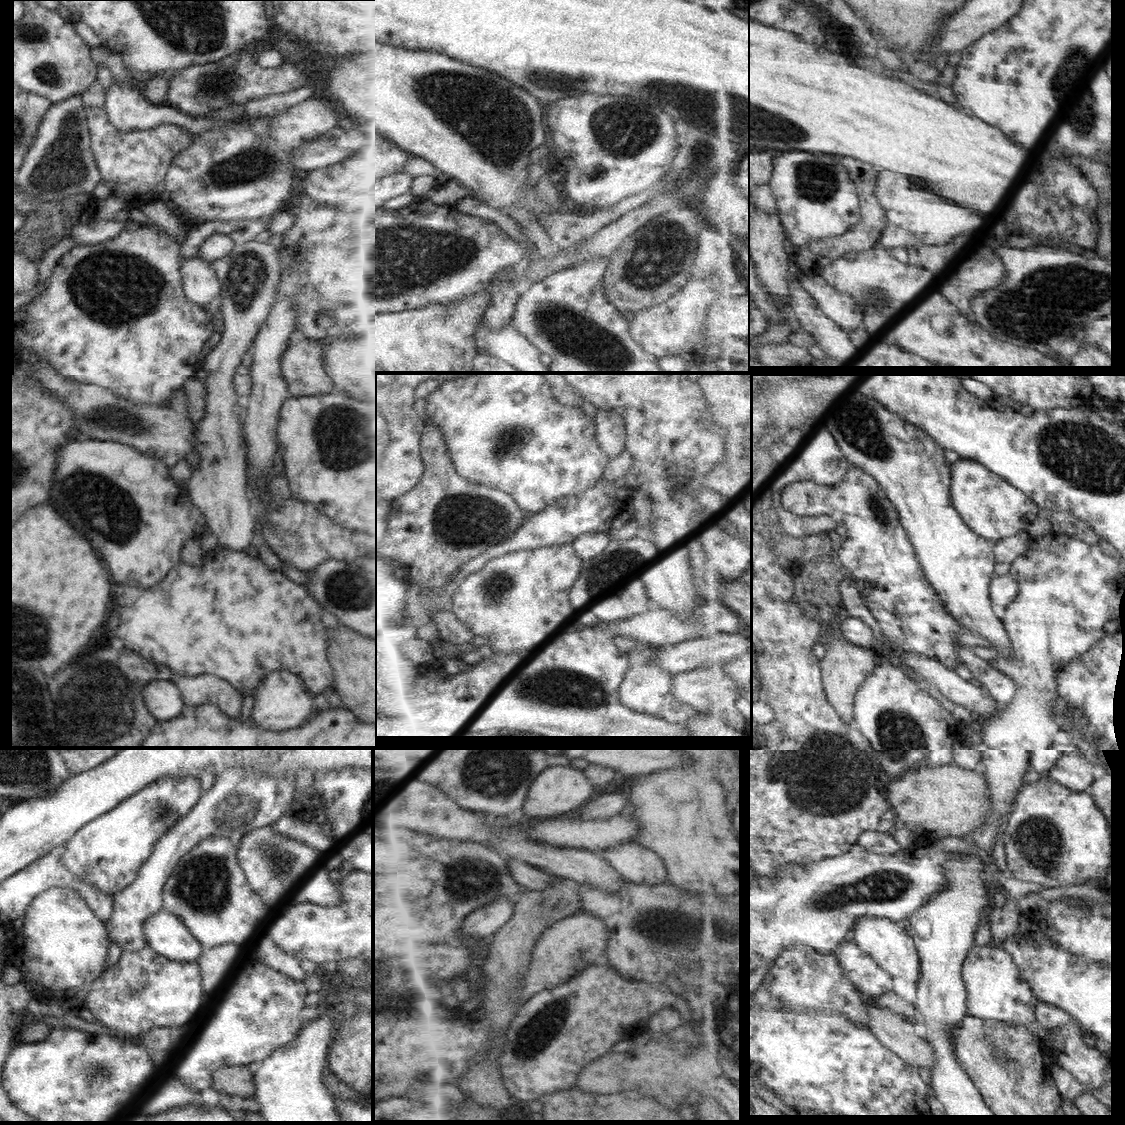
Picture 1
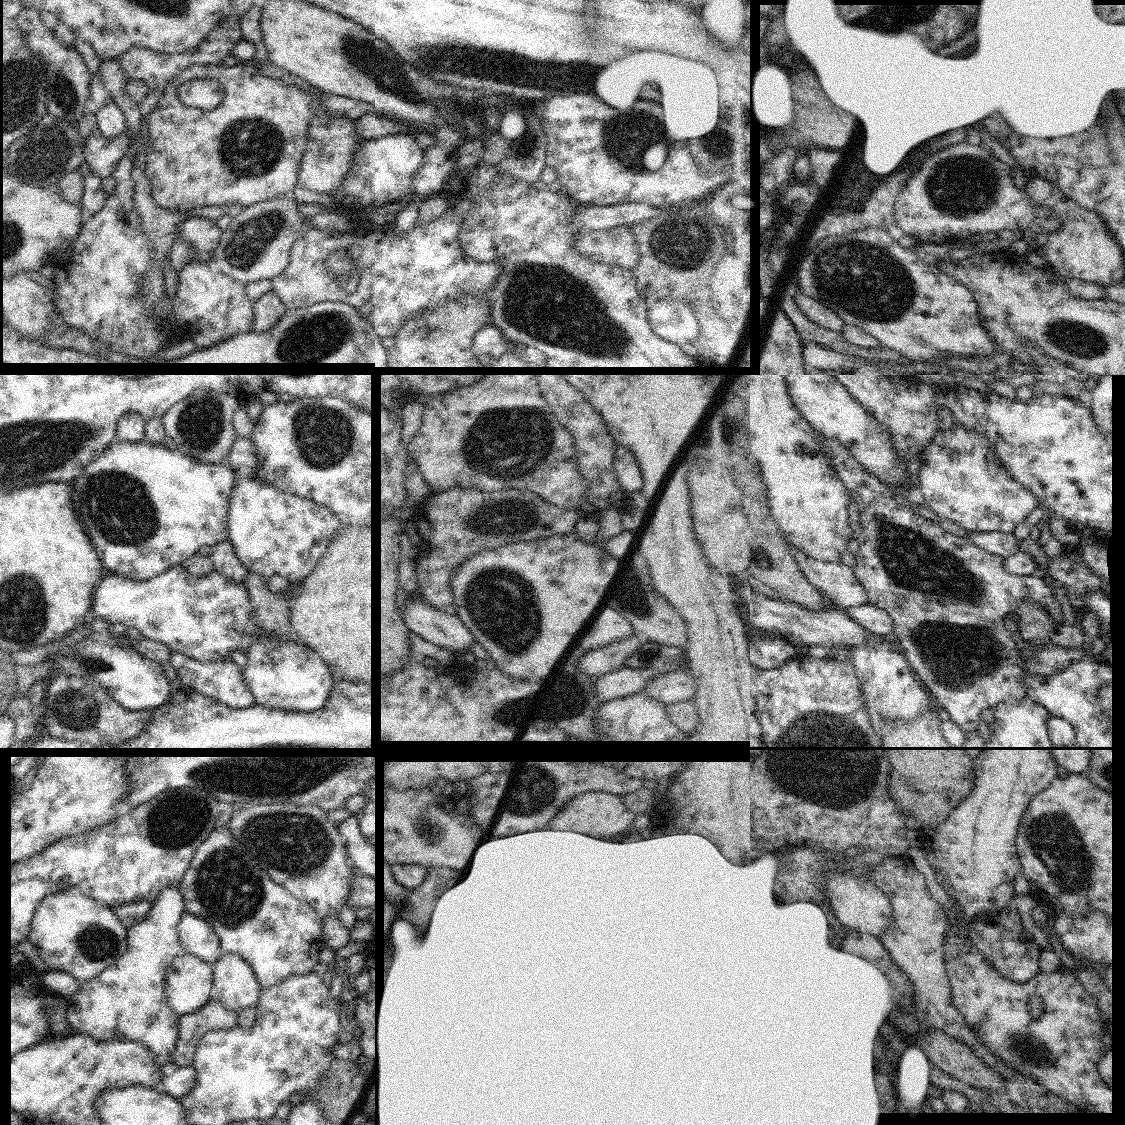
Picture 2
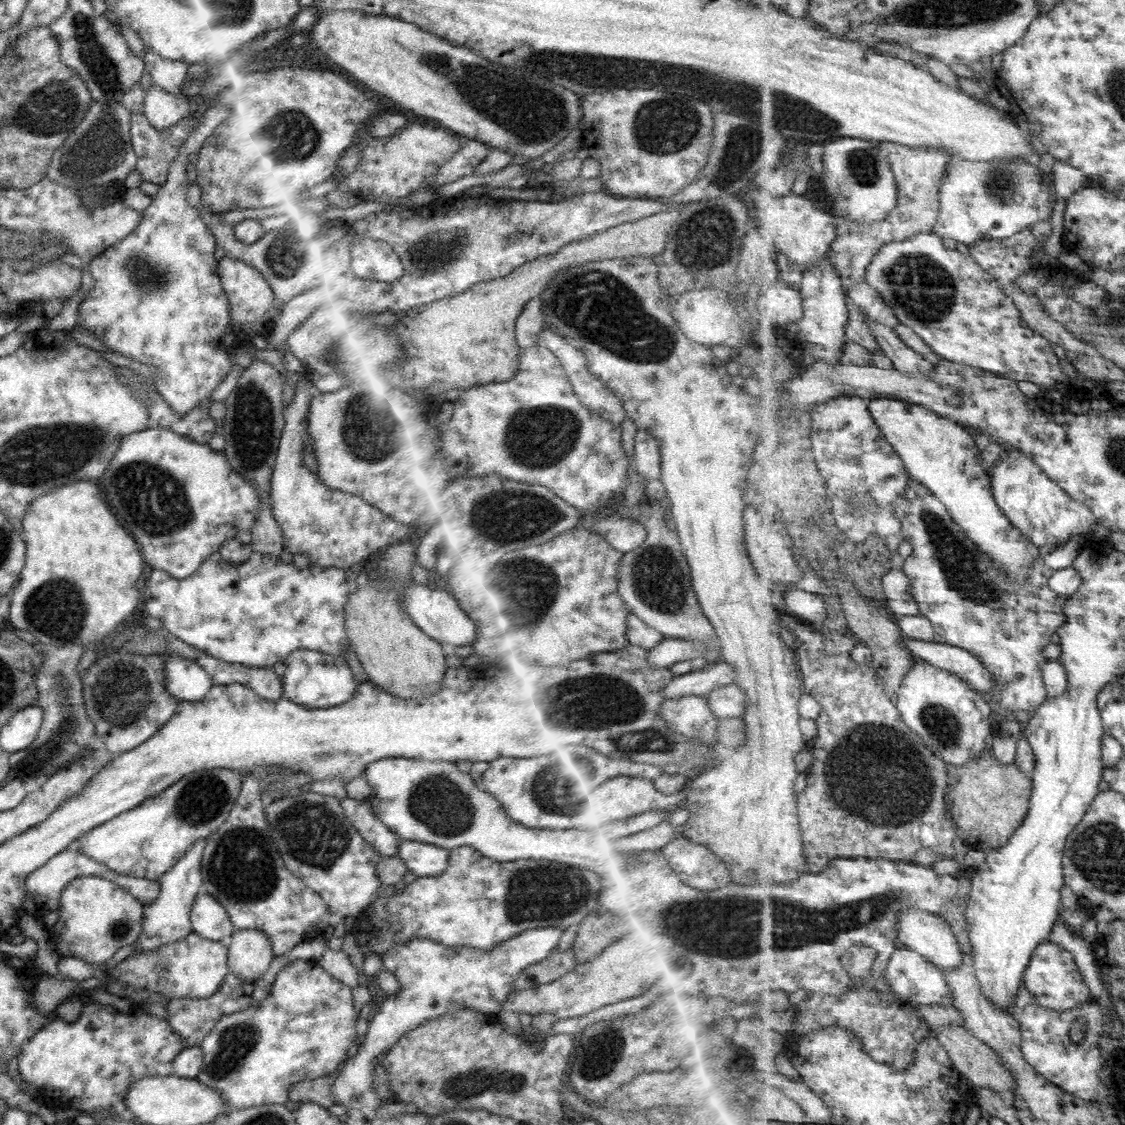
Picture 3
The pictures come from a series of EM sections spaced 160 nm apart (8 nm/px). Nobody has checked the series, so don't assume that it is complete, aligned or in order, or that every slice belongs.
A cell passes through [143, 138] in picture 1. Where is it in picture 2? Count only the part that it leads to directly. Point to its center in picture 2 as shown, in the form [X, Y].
[101, 155]

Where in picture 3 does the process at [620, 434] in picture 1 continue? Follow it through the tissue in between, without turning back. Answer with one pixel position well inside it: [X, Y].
[645, 453]

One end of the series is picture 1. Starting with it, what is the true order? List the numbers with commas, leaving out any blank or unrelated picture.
1, 3, 2

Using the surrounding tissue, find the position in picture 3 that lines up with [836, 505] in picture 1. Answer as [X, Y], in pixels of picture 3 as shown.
[890, 508]

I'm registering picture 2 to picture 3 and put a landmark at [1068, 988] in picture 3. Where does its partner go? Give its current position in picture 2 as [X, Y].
[1025, 969]

